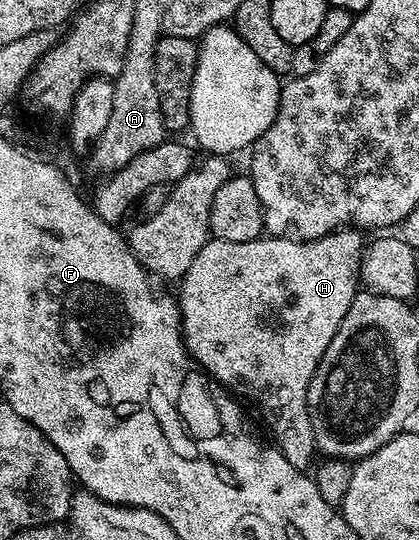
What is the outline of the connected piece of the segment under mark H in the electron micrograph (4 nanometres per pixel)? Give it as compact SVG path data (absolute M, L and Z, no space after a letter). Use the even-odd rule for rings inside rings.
M358 228L334 230L307 242L273 236L247 242L211 237L196 252L192 268L188 268L180 280L182 287L176 290L186 351L218 385L235 395L251 398L262 409L262 418L274 433L273 445L297 470L309 471L316 462L318 445L308 416L308 384L312 384L312 376L324 352L328 352L332 336L336 336L344 316L348 316L348 308L359 289L362 237L363 231Z

